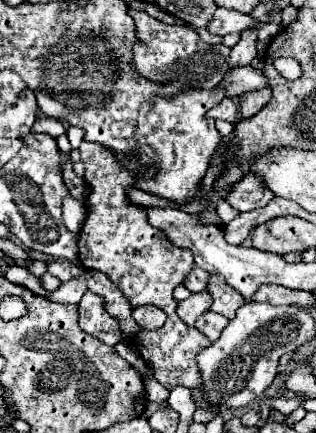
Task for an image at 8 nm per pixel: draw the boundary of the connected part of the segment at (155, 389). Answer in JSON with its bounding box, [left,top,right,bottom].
[145,370,168,402]

